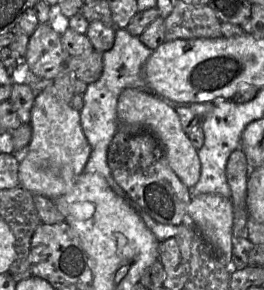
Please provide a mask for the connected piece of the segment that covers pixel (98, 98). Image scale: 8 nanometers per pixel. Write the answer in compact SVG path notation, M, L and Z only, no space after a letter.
M125 28L115 30L115 40L112 48L102 53L103 71L100 78L88 84L86 91L82 94L83 107L79 111L80 123L83 133L91 147L91 153L85 165L84 172L98 173L106 180L110 188L121 197L143 220L146 226L161 243L168 238L175 237L179 233L176 225L162 224L155 221L140 206L132 201L113 179L107 163L108 148L115 134L119 130L117 118L117 102L121 92L127 88L138 90L149 90L143 76L143 66L149 56L151 49L147 48L139 39L132 36Z

